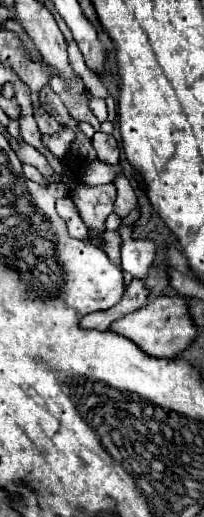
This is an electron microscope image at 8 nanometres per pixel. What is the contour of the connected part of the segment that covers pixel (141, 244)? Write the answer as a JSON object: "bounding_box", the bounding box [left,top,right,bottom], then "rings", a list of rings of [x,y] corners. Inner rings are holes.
{"bounding_box":[121,236,155,278],"rings":[[[123,236],[121,242],[121,264],[123,270],[135,278],[145,278],[155,258],[155,244],[151,240],[133,240]]]}

